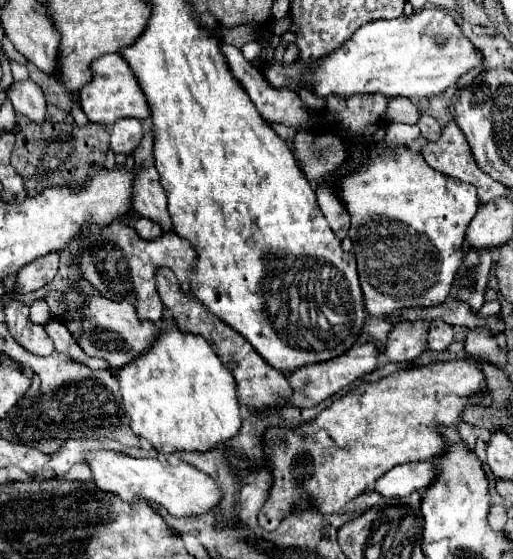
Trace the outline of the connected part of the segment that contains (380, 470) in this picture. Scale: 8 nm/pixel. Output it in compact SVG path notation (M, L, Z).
M454 359L454 361L442 361L442 363L432 363L432 365L424 365L424 367L412 367L412 369L402 369L402 371L396 371L394 375L390 377L384 377L376 383L362 383L358 385L354 391L350 391L348 395L344 395L342 399L334 401L328 409L324 409L312 423L306 423L302 425L300 429L286 429L286 427L274 427L274 429L268 429L266 431L266 439L264 439L264 449L266 449L266 457L268 461L272 463L272 475L274 475L274 487L270 491L270 499L266 501L262 513L258 515L258 521L260 525L266 529L266 531L274 531L280 521L290 513L290 505L292 503L298 503L302 501L302 497L312 497L312 509L318 509L320 513L336 513L340 511L350 499L358 497L360 493L364 493L368 487L372 487L376 483L376 479L380 479L380 475L384 475L386 471L390 471L392 467L396 465L402 465L402 463L410 463L410 461L432 461L436 459L438 455L442 455L446 451L446 439L440 435L440 427L442 425L448 425L448 427L454 427L462 421L462 413L468 405L482 405L482 407L490 407L492 405L492 397L482 393L486 389L486 379L484 379L484 373L482 369L478 367L478 363L474 363L472 359Z

